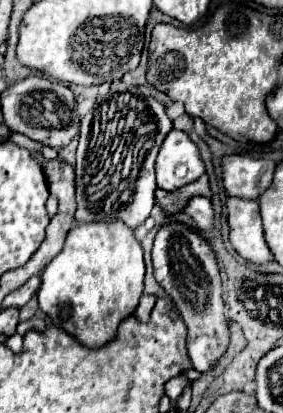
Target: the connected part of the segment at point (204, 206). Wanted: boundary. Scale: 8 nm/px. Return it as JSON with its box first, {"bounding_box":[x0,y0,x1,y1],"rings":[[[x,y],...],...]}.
{"bounding_box":[183,196,214,233],"rings":[[[193,196],[183,208],[183,212],[193,219],[196,226],[206,233],[210,233],[214,223],[214,212],[209,198]]]}

